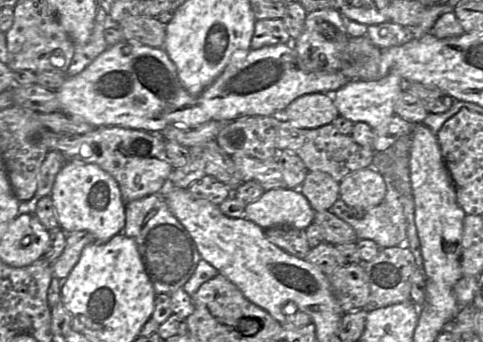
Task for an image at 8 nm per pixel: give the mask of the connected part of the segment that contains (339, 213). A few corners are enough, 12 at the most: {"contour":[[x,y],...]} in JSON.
{"contour":[[387,149],[372,167],[386,181],[379,205],[360,219],[338,198],[329,210],[358,240],[381,248],[405,245],[406,218],[392,182]]}

